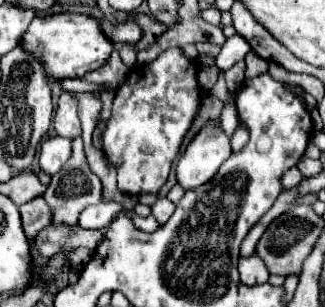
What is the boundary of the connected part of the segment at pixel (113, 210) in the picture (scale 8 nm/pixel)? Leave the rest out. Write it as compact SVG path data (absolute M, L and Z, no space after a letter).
M97 204L85 208L79 216L79 226L85 230L103 230L123 208L119 204Z

